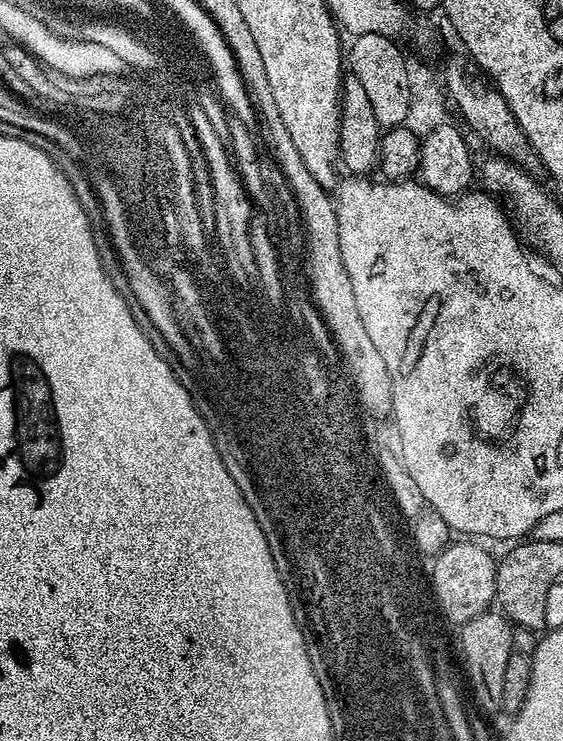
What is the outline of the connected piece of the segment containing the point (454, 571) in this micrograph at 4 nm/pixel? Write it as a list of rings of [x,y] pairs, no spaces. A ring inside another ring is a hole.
[[[449,543],[448,547],[441,550],[439,556],[431,561],[431,566],[436,570],[436,577],[432,579],[432,591],[435,593],[435,603],[439,611],[448,620],[452,619],[456,626],[463,626],[467,620],[473,620],[475,616],[480,616],[493,607],[498,560],[480,545],[483,543],[456,543]]]

